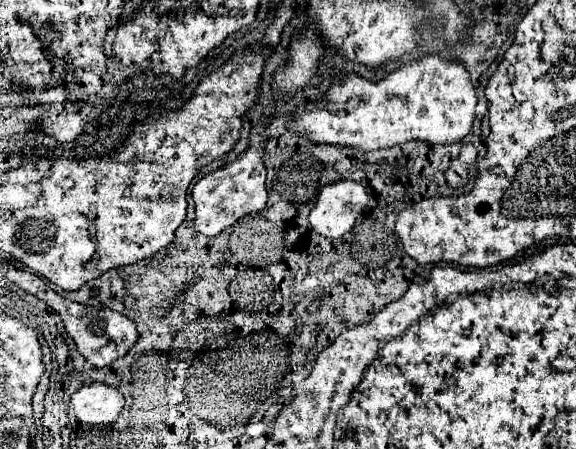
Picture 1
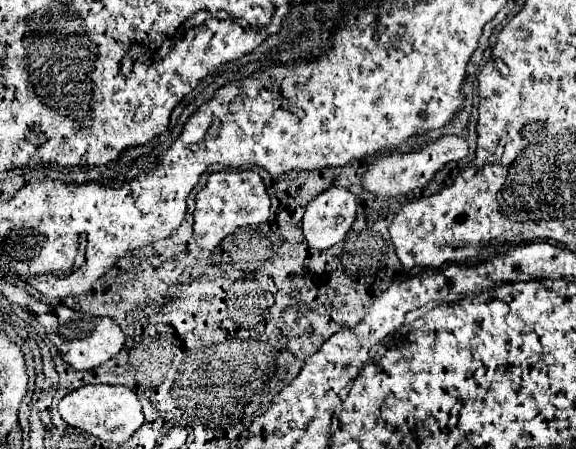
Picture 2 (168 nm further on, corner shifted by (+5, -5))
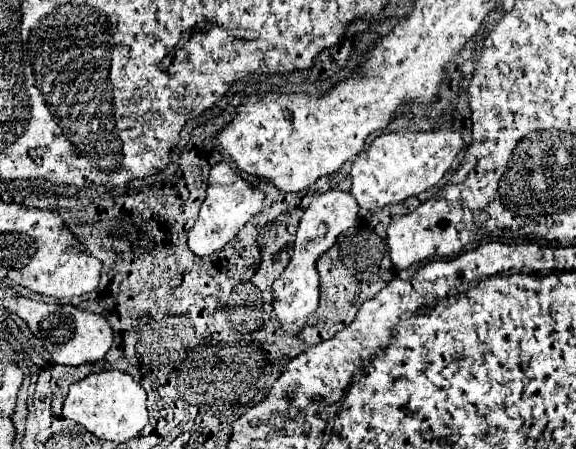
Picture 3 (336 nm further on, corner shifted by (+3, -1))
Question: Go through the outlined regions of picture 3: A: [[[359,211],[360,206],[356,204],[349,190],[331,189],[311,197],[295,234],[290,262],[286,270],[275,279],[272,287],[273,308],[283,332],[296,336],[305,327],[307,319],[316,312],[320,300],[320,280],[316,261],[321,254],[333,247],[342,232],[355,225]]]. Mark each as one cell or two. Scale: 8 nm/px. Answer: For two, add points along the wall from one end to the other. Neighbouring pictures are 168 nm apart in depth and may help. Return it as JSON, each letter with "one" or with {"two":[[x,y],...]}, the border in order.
{"A":"one"}

